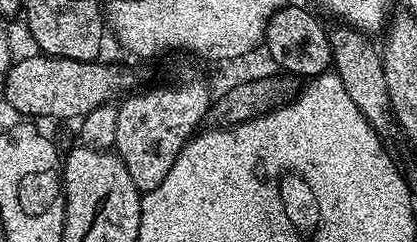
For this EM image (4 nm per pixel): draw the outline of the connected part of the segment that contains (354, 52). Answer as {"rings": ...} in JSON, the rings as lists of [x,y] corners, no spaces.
{"rings":[[[335,25],[335,28],[330,28],[329,34],[334,74],[341,77],[341,85],[345,85],[353,105],[361,109],[365,121],[369,121],[379,138],[390,141],[397,135],[397,124],[389,101],[389,85],[385,85],[385,69],[380,48],[376,44],[375,47],[371,44],[370,34],[358,31],[356,27]]]}

